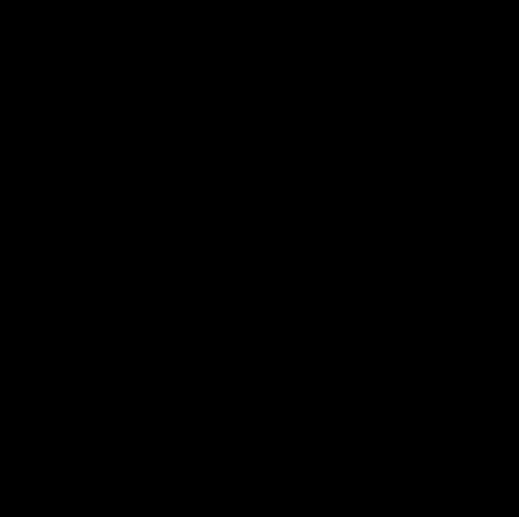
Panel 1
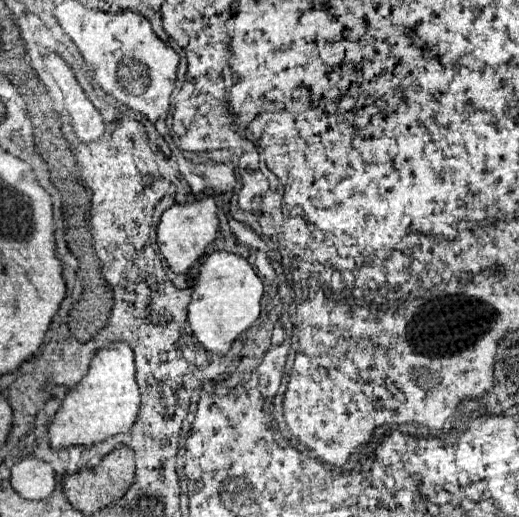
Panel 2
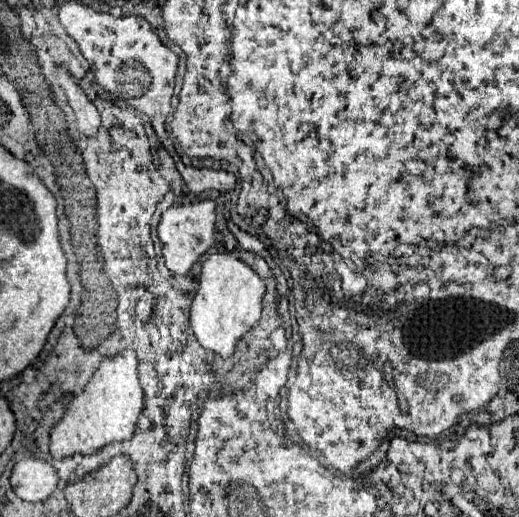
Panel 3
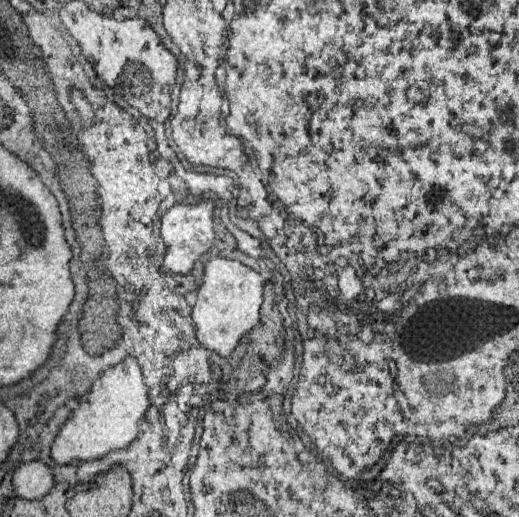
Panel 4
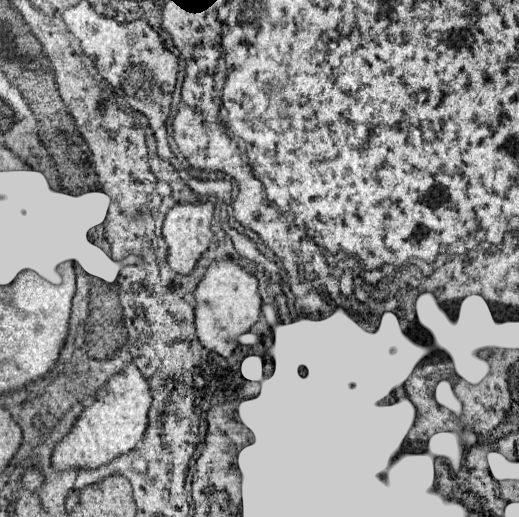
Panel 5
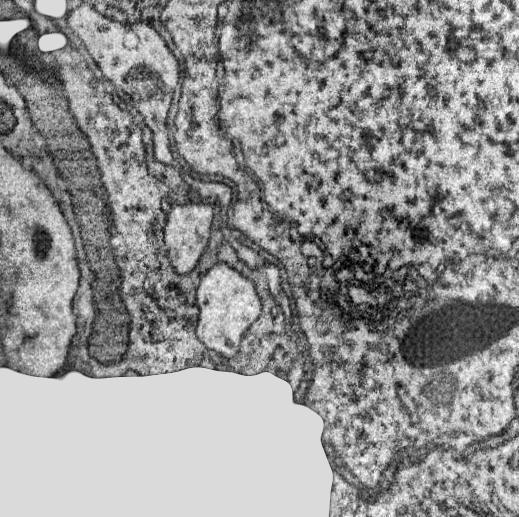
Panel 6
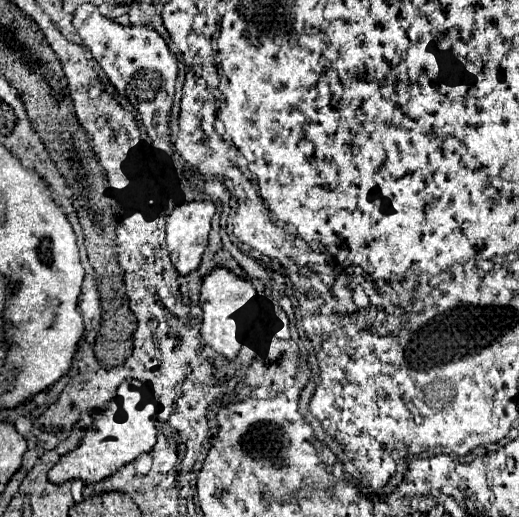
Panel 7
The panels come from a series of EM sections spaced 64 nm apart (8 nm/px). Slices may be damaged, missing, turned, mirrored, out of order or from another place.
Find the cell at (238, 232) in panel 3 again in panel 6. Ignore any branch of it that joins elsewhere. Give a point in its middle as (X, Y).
(250, 257)

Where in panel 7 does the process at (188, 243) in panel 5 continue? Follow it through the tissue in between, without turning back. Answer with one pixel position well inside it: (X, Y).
(189, 226)

